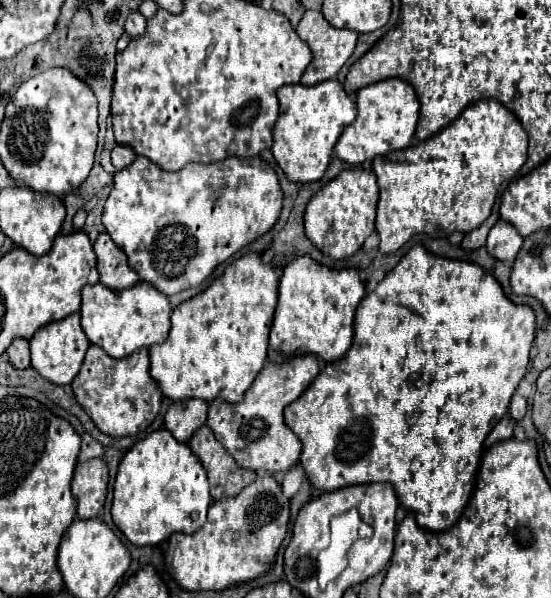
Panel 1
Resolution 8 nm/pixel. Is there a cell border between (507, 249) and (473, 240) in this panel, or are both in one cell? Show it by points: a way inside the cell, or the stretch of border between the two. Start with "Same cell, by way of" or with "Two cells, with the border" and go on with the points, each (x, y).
Two cells, with the border (486, 245), (487, 236), (489, 235), (491, 228), (493, 228), (495, 224)

